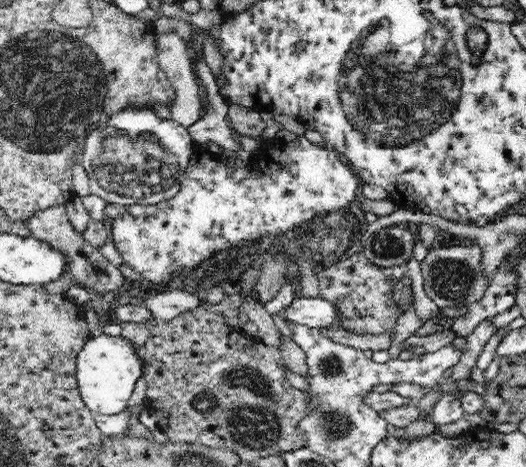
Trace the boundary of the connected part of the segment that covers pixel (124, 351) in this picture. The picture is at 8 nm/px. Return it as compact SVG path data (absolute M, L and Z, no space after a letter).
M101 334L92 337L79 351L75 369L79 394L92 412L103 415L121 413L128 404L137 379L145 374L142 347L135 348L127 338Z

